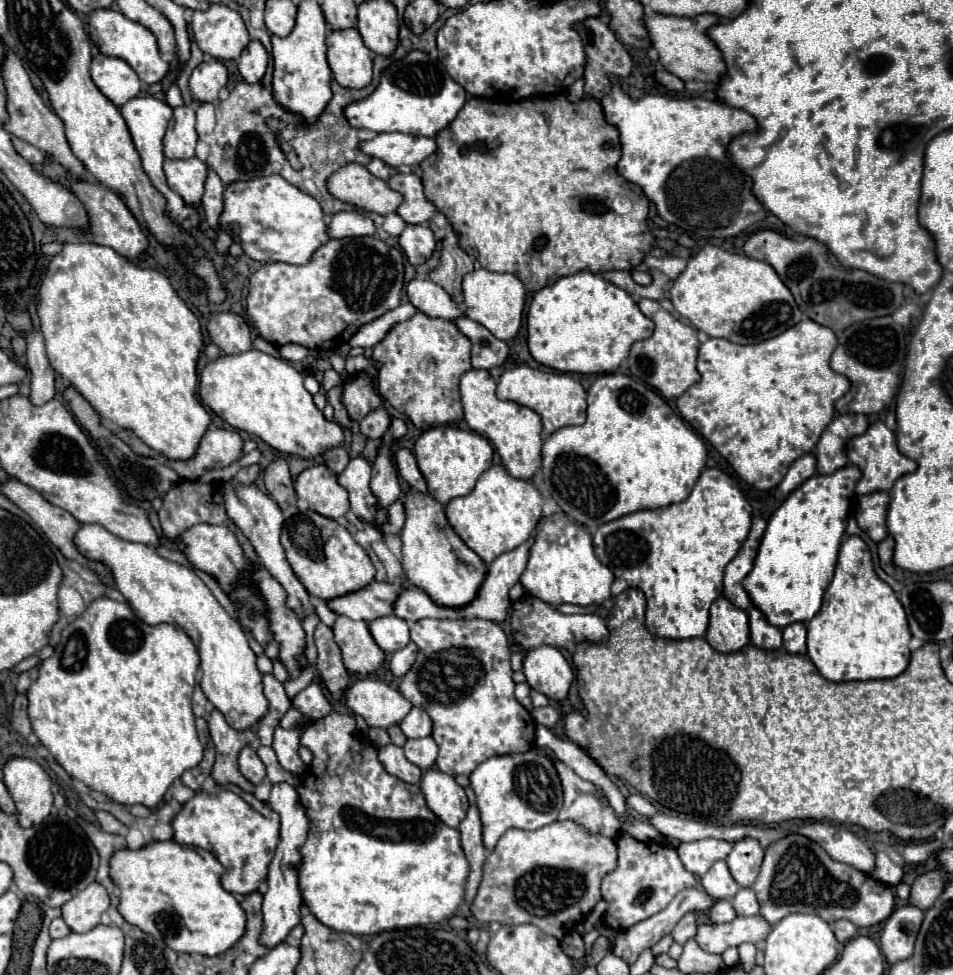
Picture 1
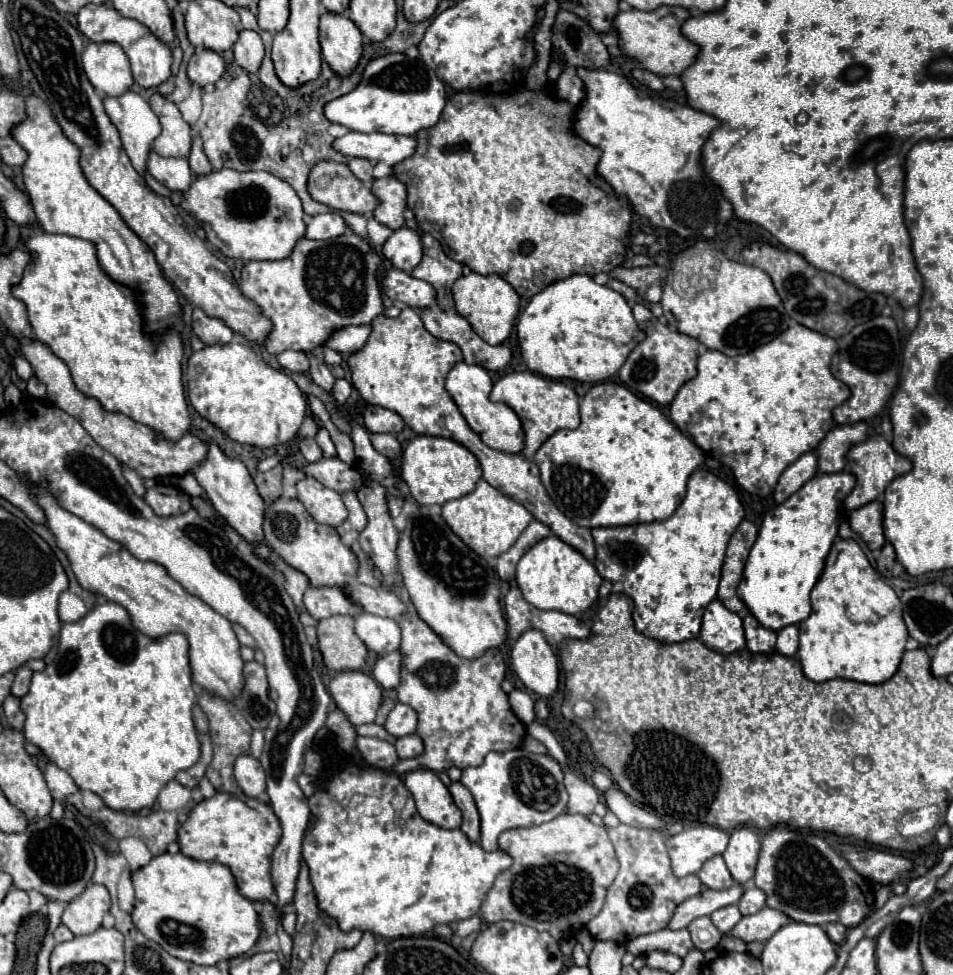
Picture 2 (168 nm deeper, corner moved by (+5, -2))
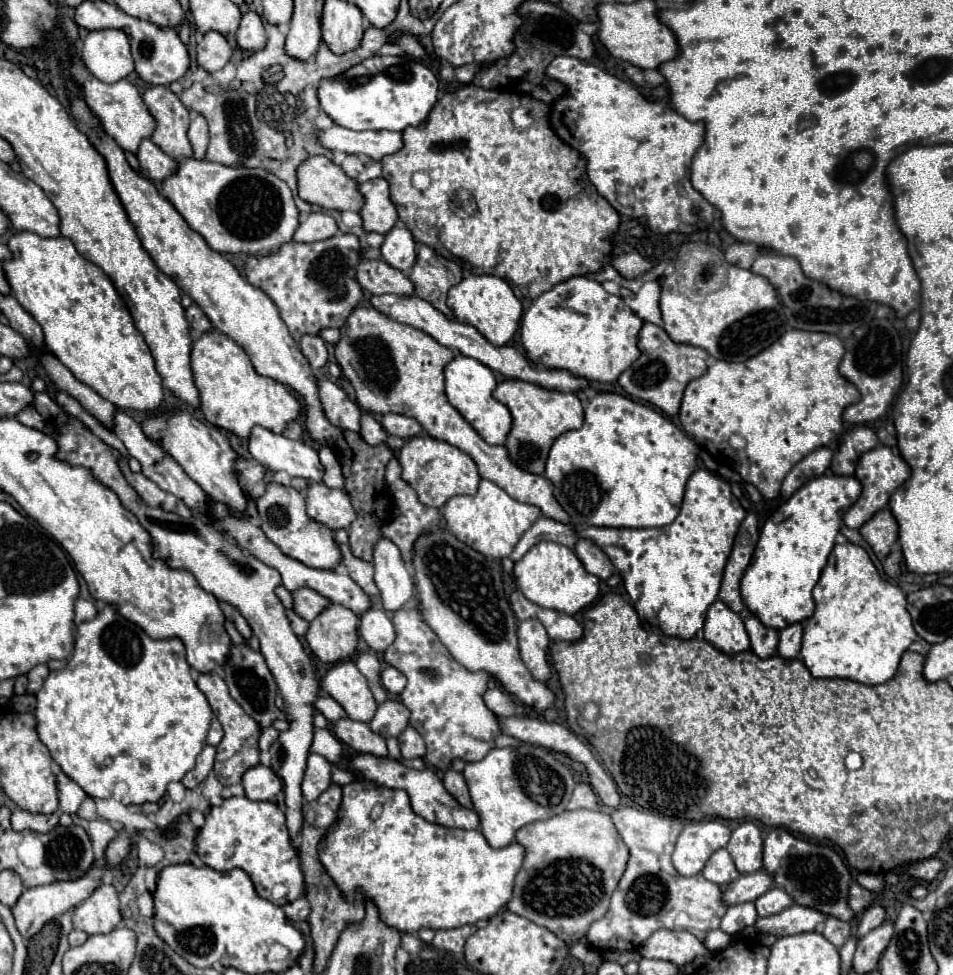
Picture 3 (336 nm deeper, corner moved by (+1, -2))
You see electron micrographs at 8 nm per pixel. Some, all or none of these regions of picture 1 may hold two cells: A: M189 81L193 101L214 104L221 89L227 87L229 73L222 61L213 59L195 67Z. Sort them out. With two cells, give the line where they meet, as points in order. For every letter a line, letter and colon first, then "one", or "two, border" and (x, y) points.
A: one

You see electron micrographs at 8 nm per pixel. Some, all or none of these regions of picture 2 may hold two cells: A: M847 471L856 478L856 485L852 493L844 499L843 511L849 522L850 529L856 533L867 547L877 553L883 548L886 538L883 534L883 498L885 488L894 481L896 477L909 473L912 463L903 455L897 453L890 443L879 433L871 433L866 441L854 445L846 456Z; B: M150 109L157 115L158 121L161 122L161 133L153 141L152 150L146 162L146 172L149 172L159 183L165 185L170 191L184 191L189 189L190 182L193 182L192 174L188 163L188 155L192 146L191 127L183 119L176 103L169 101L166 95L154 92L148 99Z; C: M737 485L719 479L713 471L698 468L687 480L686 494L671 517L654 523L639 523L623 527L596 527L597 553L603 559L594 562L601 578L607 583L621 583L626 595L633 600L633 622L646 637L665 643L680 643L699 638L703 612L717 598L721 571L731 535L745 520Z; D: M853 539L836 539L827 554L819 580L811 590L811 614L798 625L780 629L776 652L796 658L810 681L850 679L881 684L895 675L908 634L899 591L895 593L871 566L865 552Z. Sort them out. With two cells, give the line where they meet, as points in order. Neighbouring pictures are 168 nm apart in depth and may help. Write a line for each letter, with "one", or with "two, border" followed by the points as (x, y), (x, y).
A: two, border (881, 501), (872, 500), (859, 508), (847, 512)
B: two, border (152, 150), (162, 156), (187, 158)
C: one
D: two, border (797, 625), (798, 648), (795, 656)

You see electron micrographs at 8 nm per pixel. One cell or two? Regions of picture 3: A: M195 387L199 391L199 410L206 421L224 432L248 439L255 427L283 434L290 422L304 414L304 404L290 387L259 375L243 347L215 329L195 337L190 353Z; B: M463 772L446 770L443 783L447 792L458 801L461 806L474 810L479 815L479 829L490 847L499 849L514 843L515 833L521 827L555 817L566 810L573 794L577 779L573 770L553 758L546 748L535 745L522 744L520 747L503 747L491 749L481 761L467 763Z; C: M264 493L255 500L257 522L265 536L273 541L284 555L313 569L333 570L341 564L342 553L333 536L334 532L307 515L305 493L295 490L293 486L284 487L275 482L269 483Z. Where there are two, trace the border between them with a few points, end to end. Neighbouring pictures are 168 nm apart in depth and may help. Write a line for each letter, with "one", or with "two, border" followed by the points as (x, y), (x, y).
A: one
B: two, border (462, 773), (468, 791), (474, 809)
C: one

